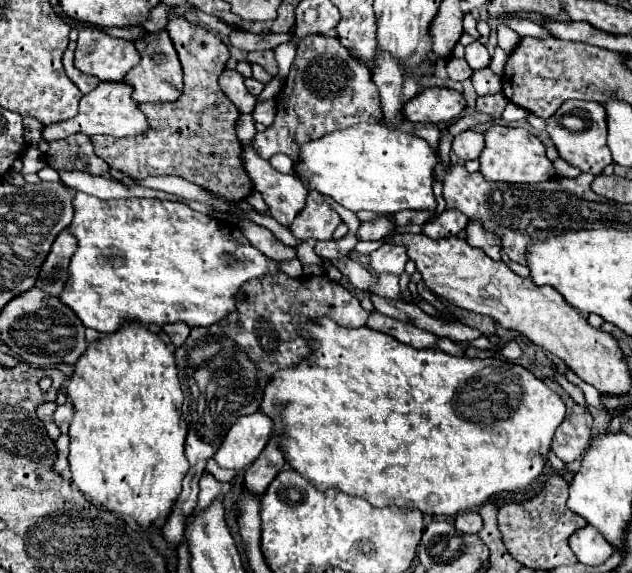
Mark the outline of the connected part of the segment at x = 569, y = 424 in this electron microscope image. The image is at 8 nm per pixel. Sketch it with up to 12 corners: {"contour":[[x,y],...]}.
{"contour":[[557,382],[567,406],[551,450],[569,464],[589,448],[593,418]]}

